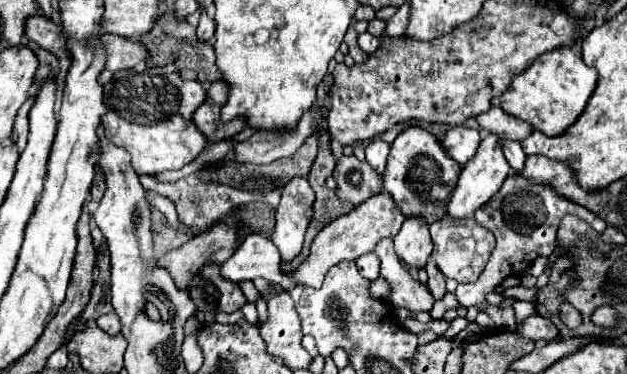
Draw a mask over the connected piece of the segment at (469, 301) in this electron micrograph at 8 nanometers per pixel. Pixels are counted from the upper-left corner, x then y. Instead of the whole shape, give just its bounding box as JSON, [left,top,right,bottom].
[456,174,608,330]

